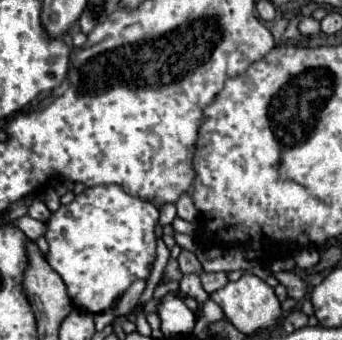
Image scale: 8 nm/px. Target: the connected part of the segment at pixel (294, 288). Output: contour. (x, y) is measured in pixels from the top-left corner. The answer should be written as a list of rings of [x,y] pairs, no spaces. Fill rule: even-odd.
[[[291,271],[275,273],[275,279],[287,287],[287,295],[291,299],[301,301],[305,297],[305,283],[303,283],[303,279],[297,273],[291,273]]]

